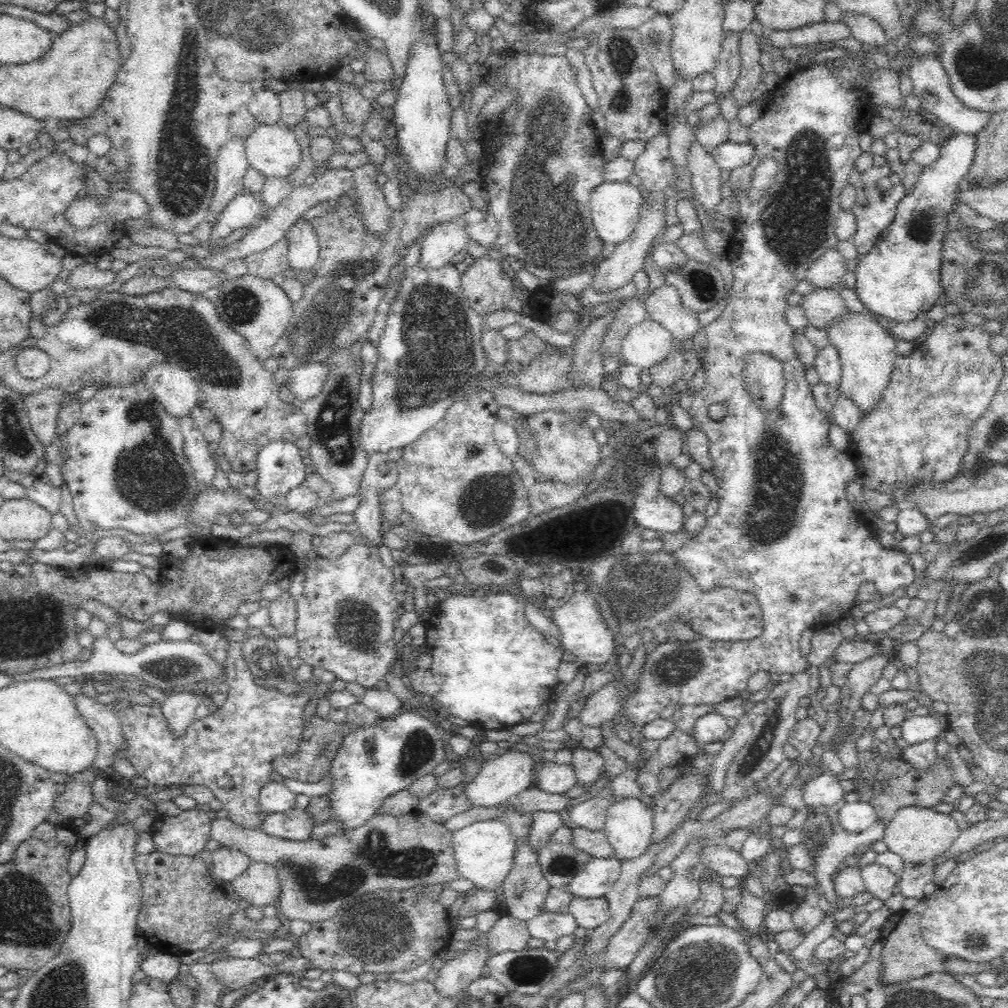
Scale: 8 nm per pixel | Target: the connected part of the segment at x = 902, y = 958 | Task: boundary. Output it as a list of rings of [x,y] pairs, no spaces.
[[[900,910],[892,913],[880,930],[879,940],[883,944],[882,956],[880,956],[882,977],[883,982],[886,982],[888,986],[901,986],[905,981],[912,981],[937,973],[948,973],[956,978],[966,976],[976,979],[976,976],[984,970],[994,970],[998,974],[1003,972],[1002,969],[992,966],[990,963],[958,960],[953,956],[947,957],[945,954],[930,948],[922,938],[921,915],[916,912]]]

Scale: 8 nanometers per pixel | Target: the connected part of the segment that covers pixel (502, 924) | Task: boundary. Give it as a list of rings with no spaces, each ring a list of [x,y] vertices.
[[[502,913],[494,928],[488,932],[488,945],[493,953],[520,952],[528,947],[531,934],[526,921]]]

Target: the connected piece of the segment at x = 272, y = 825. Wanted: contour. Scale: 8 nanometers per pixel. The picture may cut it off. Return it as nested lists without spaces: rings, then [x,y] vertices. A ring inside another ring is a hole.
[[[295,807],[282,814],[268,814],[262,831],[269,836],[291,842],[303,842],[311,838],[315,822],[310,813]]]

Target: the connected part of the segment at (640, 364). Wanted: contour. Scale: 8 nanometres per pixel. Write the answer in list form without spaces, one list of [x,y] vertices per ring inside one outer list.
[[[653,319],[642,320],[627,333],[622,344],[621,362],[640,371],[661,364],[674,350],[676,340]]]

